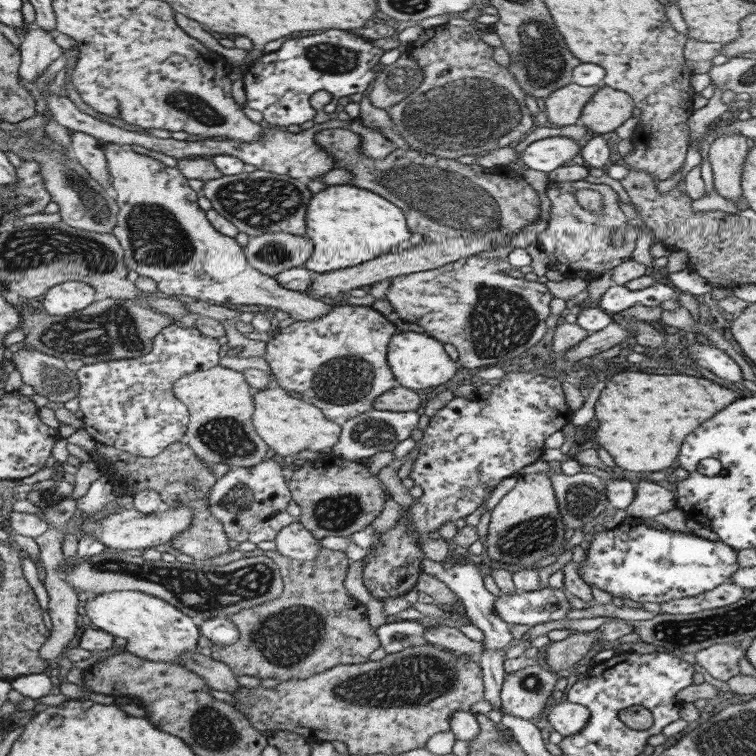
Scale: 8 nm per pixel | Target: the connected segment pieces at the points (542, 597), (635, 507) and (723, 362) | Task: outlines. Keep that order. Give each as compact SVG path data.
M550 588L501 596L494 604L495 614L501 616L509 626L515 624L530 627L563 619L570 612L569 599L572 595L565 590Z
M636 480L635 495L631 503L625 508L629 519L636 518L640 521L654 518L657 514L668 512L677 508L677 496L674 491L658 485L650 480Z
M694 343L689 346L688 358L692 362L696 362L698 366L707 368L712 374L715 374L720 381L724 382L741 382L742 370L740 366L734 362L726 351L716 346L709 347L702 343Z

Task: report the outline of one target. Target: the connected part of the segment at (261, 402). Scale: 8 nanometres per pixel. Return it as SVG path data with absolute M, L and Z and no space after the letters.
M276 384L253 392L253 401L253 425L258 436L271 448L272 453L290 456L302 450L314 450L323 455L329 453L332 446L338 442L341 426L324 416L320 408L308 401L290 396L288 391Z

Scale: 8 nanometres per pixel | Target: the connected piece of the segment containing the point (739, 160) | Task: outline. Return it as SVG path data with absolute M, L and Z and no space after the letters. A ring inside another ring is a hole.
M734 133L720 135L715 139L710 143L708 152L715 190L724 198L736 202L743 196L742 167L751 150L748 146L748 137Z

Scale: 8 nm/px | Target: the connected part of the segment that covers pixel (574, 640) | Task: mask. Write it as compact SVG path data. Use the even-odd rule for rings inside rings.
M574 633L557 642L551 642L546 648L547 670L562 679L574 664L580 662L592 650L596 634Z

